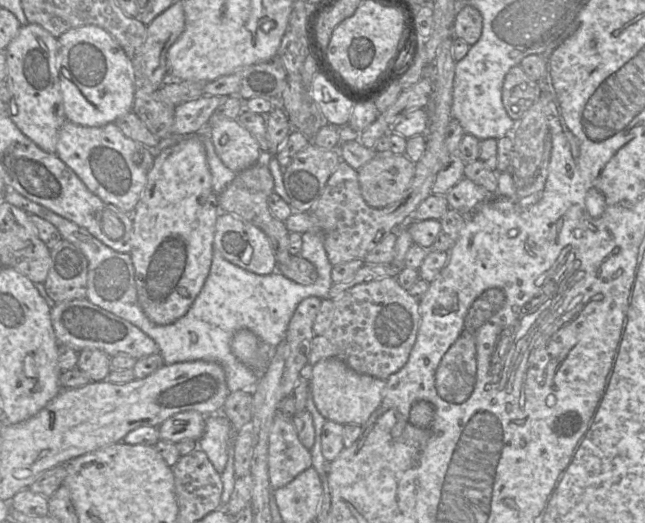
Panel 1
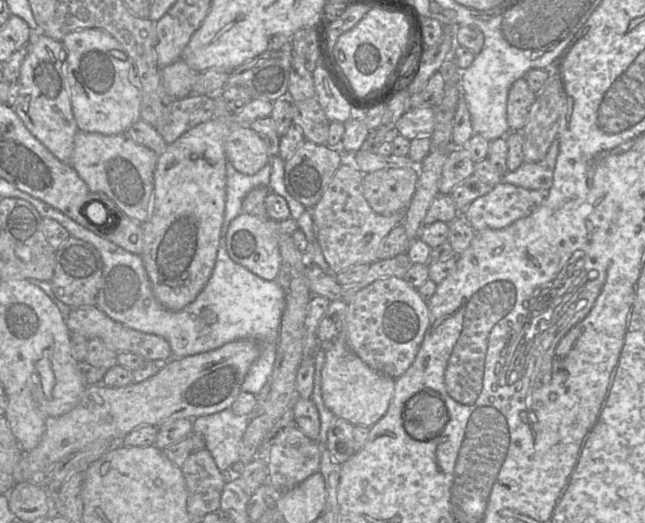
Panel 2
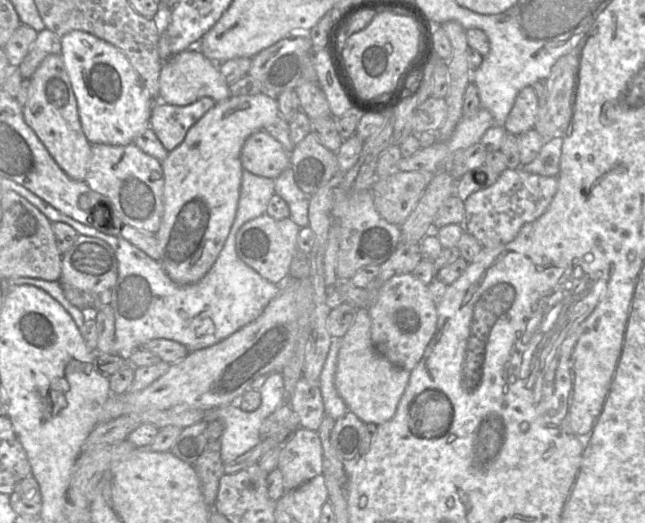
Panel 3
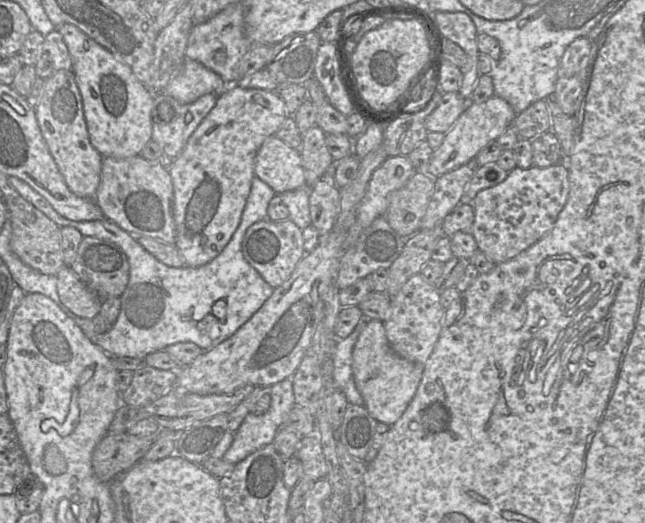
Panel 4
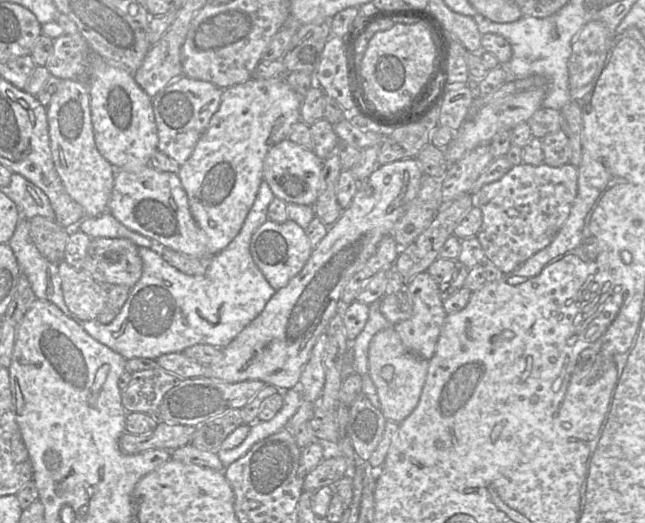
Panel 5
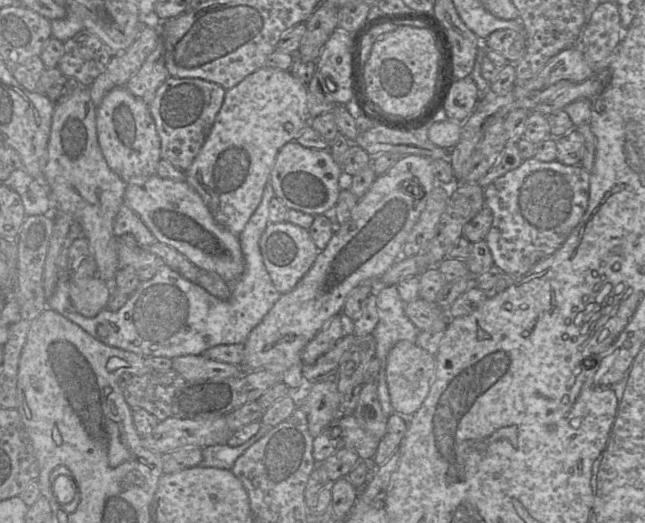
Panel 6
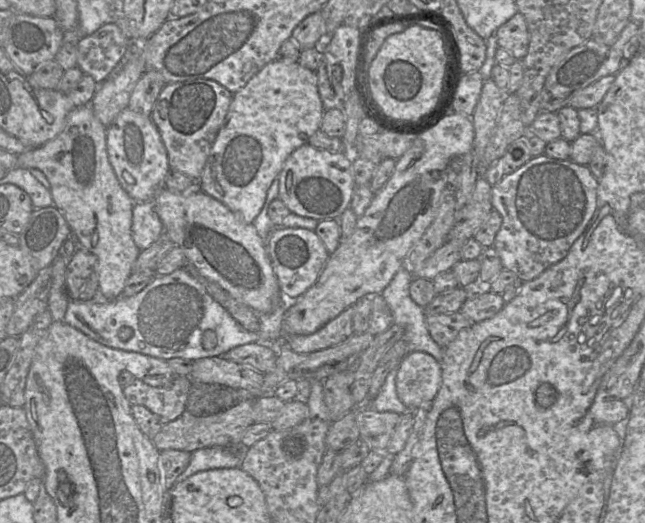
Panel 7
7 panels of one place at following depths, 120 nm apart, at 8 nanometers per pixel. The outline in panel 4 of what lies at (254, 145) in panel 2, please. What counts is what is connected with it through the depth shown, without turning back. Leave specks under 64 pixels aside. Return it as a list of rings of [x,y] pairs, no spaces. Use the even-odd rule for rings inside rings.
[[[276,135],[267,137],[259,148],[254,173],[276,194],[306,187],[300,153]]]

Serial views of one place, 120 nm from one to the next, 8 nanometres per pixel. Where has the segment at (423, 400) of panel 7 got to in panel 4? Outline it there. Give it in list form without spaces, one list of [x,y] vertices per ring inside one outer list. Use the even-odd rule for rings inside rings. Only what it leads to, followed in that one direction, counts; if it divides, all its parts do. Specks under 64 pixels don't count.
[[[370,319],[360,333],[353,348],[352,359],[353,376],[364,399],[364,407],[376,421],[391,427],[401,418],[415,396],[424,365],[398,356],[389,345],[384,323],[375,319]]]

